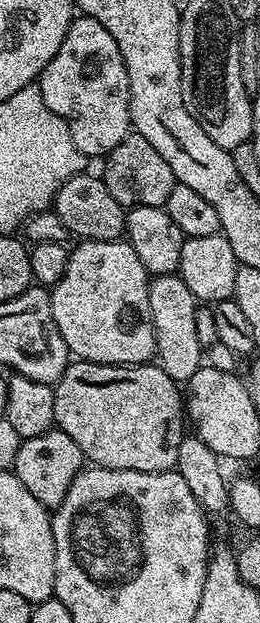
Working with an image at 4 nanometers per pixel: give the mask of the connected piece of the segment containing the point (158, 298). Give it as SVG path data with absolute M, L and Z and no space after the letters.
M177 273L153 277L149 283L151 323L155 331L156 360L163 371L175 382L188 383L191 375L203 364L203 346L195 336L195 315L199 302Z

